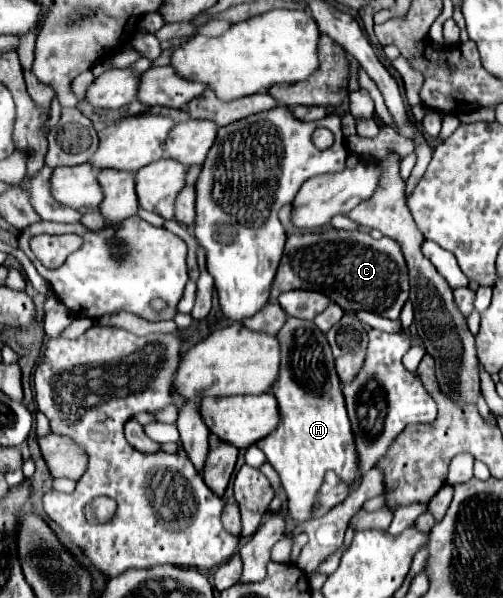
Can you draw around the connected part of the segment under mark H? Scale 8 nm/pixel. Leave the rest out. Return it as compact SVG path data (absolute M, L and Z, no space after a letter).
M289 317L277 337L281 341L281 377L277 379L277 385L273 385L273 395L277 397L279 405L283 405L283 419L279 421L277 429L269 433L269 437L257 441L257 447L267 455L267 461L279 473L281 485L287 493L289 517L295 523L305 523L313 519L313 509L317 505L317 495L325 473L335 471L349 487L357 487L361 483L361 465L327 337L317 329L317 325L313 325L313 321L301 321L297 317Z

